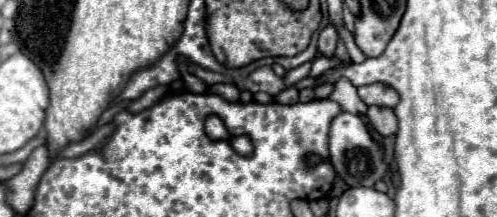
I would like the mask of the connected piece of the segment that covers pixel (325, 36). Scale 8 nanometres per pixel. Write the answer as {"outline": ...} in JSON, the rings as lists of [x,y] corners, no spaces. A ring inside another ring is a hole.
{"outline":[[[329,24],[329,26],[319,34],[317,56],[327,56],[327,58],[331,58],[333,52],[335,52],[335,44],[337,44],[337,30],[333,28],[333,24]]]}

